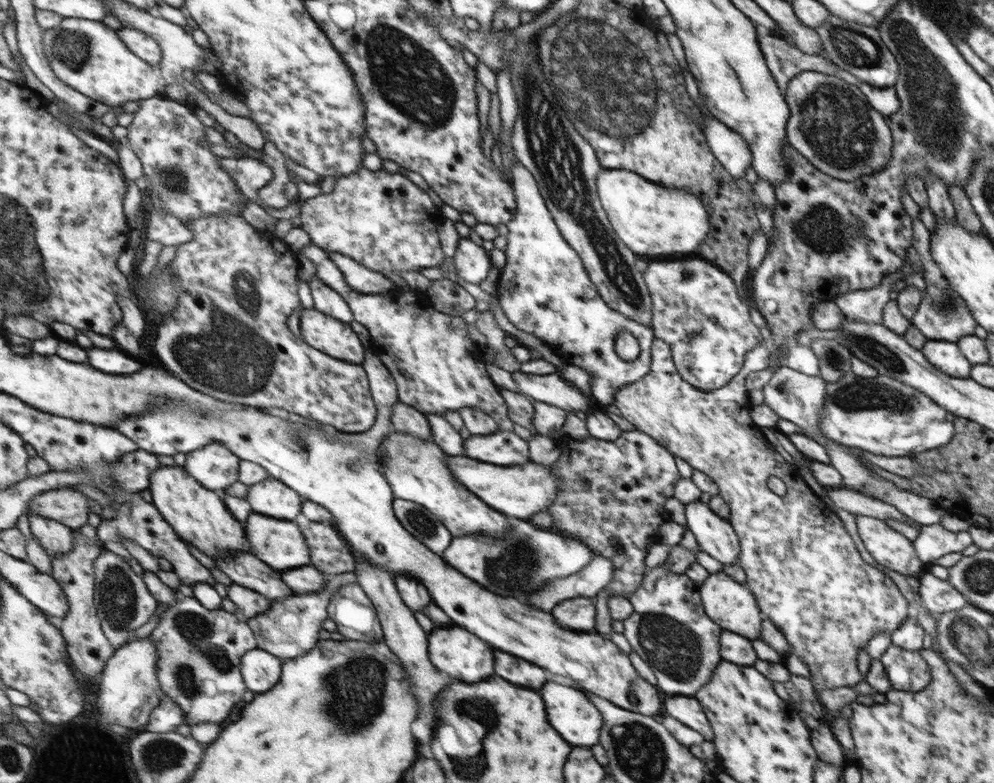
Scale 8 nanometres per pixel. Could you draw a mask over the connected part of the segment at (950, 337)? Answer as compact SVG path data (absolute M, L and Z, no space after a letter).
M934 283L927 285L911 324L928 340L955 343L963 336L974 335L978 326L966 302L952 288L940 290Z

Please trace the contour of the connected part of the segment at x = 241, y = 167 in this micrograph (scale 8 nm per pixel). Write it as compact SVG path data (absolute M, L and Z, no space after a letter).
M222 158L222 165L234 174L234 179L242 194L250 201L256 202L263 209L268 208L268 204L260 200L259 191L276 177L272 166L256 158Z

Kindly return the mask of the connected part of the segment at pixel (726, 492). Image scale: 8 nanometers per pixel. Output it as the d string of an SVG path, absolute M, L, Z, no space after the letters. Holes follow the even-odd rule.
M658 338L658 340L652 340L652 346L654 346L653 370L650 371L650 374L646 375L645 378L638 380L638 382L630 383L630 386L620 387L620 389L616 391L616 395L614 395L614 406L620 410L620 414L622 414L626 420L629 420L636 429L649 433L651 437L654 437L654 440L657 440L664 448L669 449L676 458L682 458L682 460L688 462L693 469L698 469L714 479L720 491L718 495L728 504L730 510L728 522L733 526L738 538L740 538L741 553L738 560L741 563L740 567L742 567L746 573L745 585L748 588L754 588L753 595L755 596L755 600L758 603L763 617L768 616L768 618L772 620L774 627L781 632L786 638L786 641L788 641L788 644L790 644L790 651L796 654L796 656L808 666L808 670L814 680L813 686L816 700L818 700L820 704L823 704L820 700L821 689L838 688L839 686L852 687L856 686L856 684L864 683L864 677L862 677L862 673L860 673L857 666L858 651L860 651L860 649L866 649L864 648L866 642L876 635L878 630L880 630L880 633L889 633L890 635L892 632L897 631L907 619L908 604L906 604L904 596L900 594L898 586L896 586L896 583L894 583L892 579L886 578L882 572L878 572L874 566L866 564L866 562L860 558L860 554L858 554L858 550L856 550L856 546L854 546L850 534L846 532L846 528L842 526L842 522L840 522L838 516L836 516L830 508L826 510L826 504L806 486L806 482L804 482L804 479L800 478L800 474L798 474L799 470L796 470L796 465L793 466L788 463L784 457L780 456L780 454L772 448L770 442L766 442L766 446L764 446L764 434L762 434L761 428L753 418L750 418L750 402L748 402L748 394L746 394L745 379L749 378L750 374L761 371L769 366L771 353L766 348L766 345L762 342L754 347L753 350L745 356L745 364L740 374L738 374L736 378L730 380L729 383L726 383L724 387L713 391L703 391L702 389L696 388L680 375L675 361L673 360L672 348L664 340L660 340L660 338ZM770 476L778 476L780 480L784 481L786 490L788 491L784 496L777 496L777 494L770 491L770 488L768 488L768 478L770 478Z

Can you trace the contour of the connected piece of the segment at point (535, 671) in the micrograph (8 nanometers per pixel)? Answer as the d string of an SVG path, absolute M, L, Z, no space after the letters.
M498 652L498 676L502 676L504 680L510 680L512 684L522 684L528 688L542 688L542 684L546 682L546 672L522 658L510 656L506 652Z

